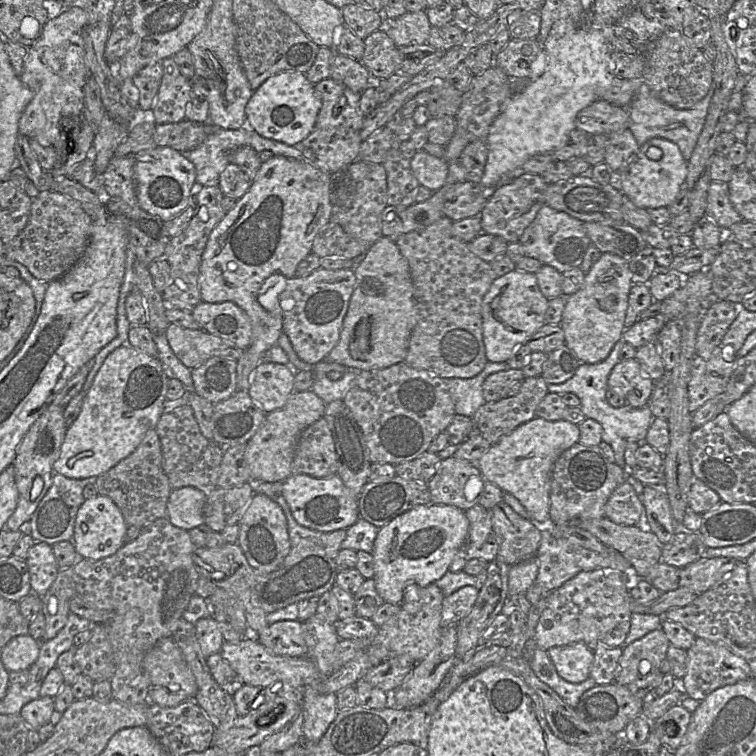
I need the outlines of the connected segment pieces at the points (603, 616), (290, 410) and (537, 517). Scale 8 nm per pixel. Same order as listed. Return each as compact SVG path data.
M598 569L580 572L561 587L546 593L546 607L536 626L534 639L538 648L548 651L555 646L583 643L592 651L599 647L620 647L630 630L631 615L629 580L616 570Z
M312 390L293 392L286 404L267 413L256 434L246 443L244 460L251 482L285 481L290 475L294 452L301 433L320 418L324 418L326 403Z
M536 416L491 445L476 462L476 467L486 481L517 498L529 513L531 521L547 525L553 465L565 450L579 442L579 436L576 424L566 420L547 421Z

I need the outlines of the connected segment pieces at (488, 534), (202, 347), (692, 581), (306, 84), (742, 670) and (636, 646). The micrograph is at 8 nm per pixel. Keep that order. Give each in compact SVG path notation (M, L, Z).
M479 504L465 511L469 521L468 536L449 566L450 572L463 571L471 559L490 563L498 556L498 542L494 533L490 510Z
M172 323L168 325L165 336L174 355L191 370L211 357L238 360L245 351L203 329L186 329Z
M728 557L700 558L680 569L679 587L699 595L723 581L739 561Z
M284 71L266 79L248 101L247 126L260 136L289 146L300 144L313 130L322 100L305 73Z
M696 637L687 652L687 670L682 678L682 689L689 697L702 701L714 690L753 675L748 663L741 656L734 654L726 646L707 639Z
M660 628L623 648L614 684L627 686L644 675L659 670L669 646L667 636Z

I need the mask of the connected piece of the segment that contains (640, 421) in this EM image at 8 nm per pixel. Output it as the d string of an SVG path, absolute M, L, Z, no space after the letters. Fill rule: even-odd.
M621 338L613 347L609 356L602 362L595 364L580 363L575 374L567 381L561 384L549 384L549 393L563 394L574 393L580 400L580 408L586 418L591 418L599 422L602 426L602 441L608 443L614 451L615 463L619 465L626 474L629 468L625 463L624 453L628 443L636 442L638 444L645 442L647 432L651 426L654 416L649 408L645 405L641 408L634 408L628 404L615 408L609 404L606 399L608 390L608 377L613 367L620 362L620 351L625 344L625 340Z

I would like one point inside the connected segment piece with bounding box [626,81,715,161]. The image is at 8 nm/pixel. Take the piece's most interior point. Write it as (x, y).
(650, 117)

